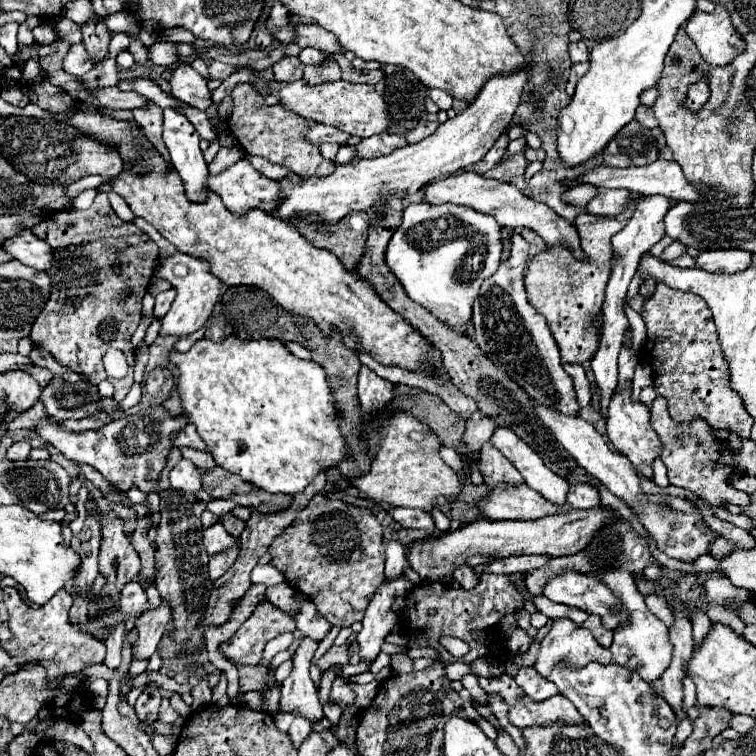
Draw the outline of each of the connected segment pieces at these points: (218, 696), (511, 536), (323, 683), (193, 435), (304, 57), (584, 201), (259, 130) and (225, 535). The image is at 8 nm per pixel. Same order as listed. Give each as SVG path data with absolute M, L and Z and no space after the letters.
M221 672L218 685L212 690L212 703L219 707L226 706L230 703L227 696L227 679L223 672Z
M596 507L586 511L562 511L554 517L544 517L538 521L488 521L478 519L472 525L464 525L458 531L444 533L436 539L428 539L422 543L416 543L410 547L408 563L410 567L424 579L424 581L440 581L450 583L452 571L460 565L482 565L494 559L512 557L512 555L548 555L548 557L560 557L560 555L574 555L576 551L584 549L592 535L604 525L606 515L616 515L610 507Z
M328 669L328 671L322 675L322 679L320 679L320 689L318 689L318 695L320 695L322 705L328 705L328 693L330 693L330 689L332 689L332 683L334 683L336 677L338 677L336 669Z
M192 423L188 427L184 427L184 431L174 435L174 443L176 443L176 447L192 447L192 449L198 449L198 451L208 451Z
M306 47L306 49L302 49L302 53L300 53L300 61L302 63L310 63L310 65L322 65L322 51L318 51L318 49L312 49L312 47Z
M576 185L576 187L562 193L562 201L584 209L588 205L588 201L596 195L596 191L598 191L598 187L592 187L592 185Z
M250 83L236 85L232 91L232 99L234 99L234 109L228 123L246 153L264 157L270 163L284 165L300 177L318 177L318 175L324 177L332 173L336 165L332 161L326 161L316 145L304 141L304 133L308 127L312 127L312 121L302 119L300 115L292 113L284 105L274 105L274 107L266 105L264 97L256 93Z
M216 523L208 529L204 529L204 547L208 551L208 555L212 557L214 553L220 553L224 549L228 549L232 543L236 543L236 539L224 529L222 523Z

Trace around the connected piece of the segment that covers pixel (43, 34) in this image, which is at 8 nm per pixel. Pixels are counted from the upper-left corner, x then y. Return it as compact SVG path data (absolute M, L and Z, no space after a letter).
M38 25L38 27L32 29L32 33L34 33L34 39L36 39L40 45L50 45L50 43L54 43L54 41L58 39L56 31L54 31L50 25Z

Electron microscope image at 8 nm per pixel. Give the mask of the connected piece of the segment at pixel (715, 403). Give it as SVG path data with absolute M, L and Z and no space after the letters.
M664 283L656 285L656 291L650 299L644 301L642 319L648 329L648 337L644 341L644 347L640 349L642 361L650 363L658 373L654 379L654 389L660 397L668 401L668 413L676 423L686 423L692 419L704 419L714 429L726 429L730 433L740 435L742 439L750 439L752 429L752 415L744 411L744 403L740 401L740 395L730 387L730 371L728 361L724 359L722 347L718 343L716 325L712 319L712 313L706 305L706 301L700 301L698 295L670 289Z

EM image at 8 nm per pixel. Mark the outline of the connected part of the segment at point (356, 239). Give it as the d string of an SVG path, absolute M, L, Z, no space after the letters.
M352 213L332 225L316 225L304 221L292 221L300 233L318 249L326 249L334 253L344 267L354 271L360 263L360 257L366 251L368 239L368 215Z

